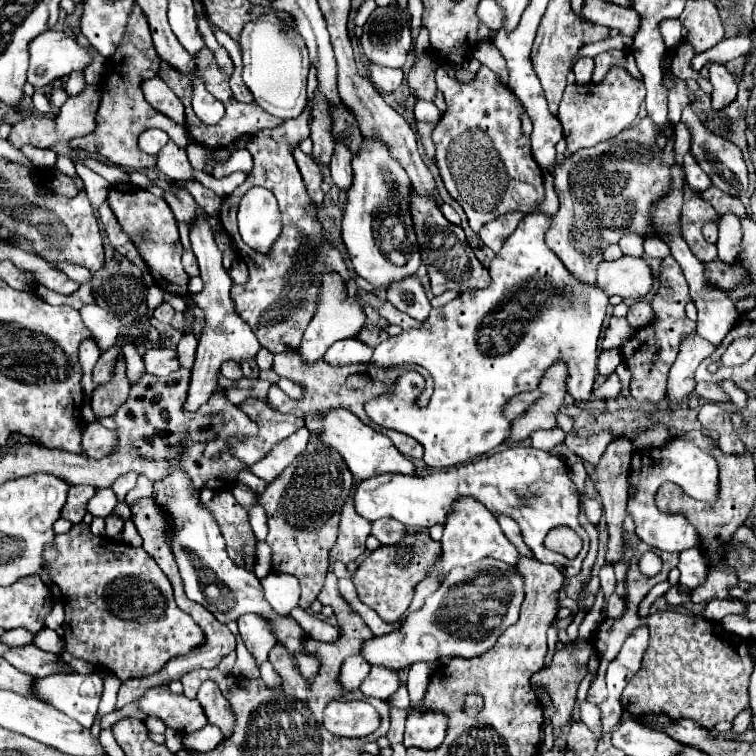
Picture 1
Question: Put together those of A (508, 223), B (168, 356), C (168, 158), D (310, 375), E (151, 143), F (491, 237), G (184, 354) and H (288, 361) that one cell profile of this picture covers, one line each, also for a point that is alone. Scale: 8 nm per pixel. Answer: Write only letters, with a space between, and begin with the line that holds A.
A F
B
C
D H
E
G

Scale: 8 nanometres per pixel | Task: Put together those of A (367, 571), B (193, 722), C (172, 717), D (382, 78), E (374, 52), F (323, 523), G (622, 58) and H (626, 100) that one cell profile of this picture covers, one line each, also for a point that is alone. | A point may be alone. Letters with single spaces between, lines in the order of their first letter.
A
B C
D
E
F
G
H

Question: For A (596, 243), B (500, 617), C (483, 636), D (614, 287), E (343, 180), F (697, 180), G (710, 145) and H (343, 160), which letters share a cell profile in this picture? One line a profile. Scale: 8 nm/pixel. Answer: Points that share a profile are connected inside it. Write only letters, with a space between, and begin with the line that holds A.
A
B C
D
E H
F
G

